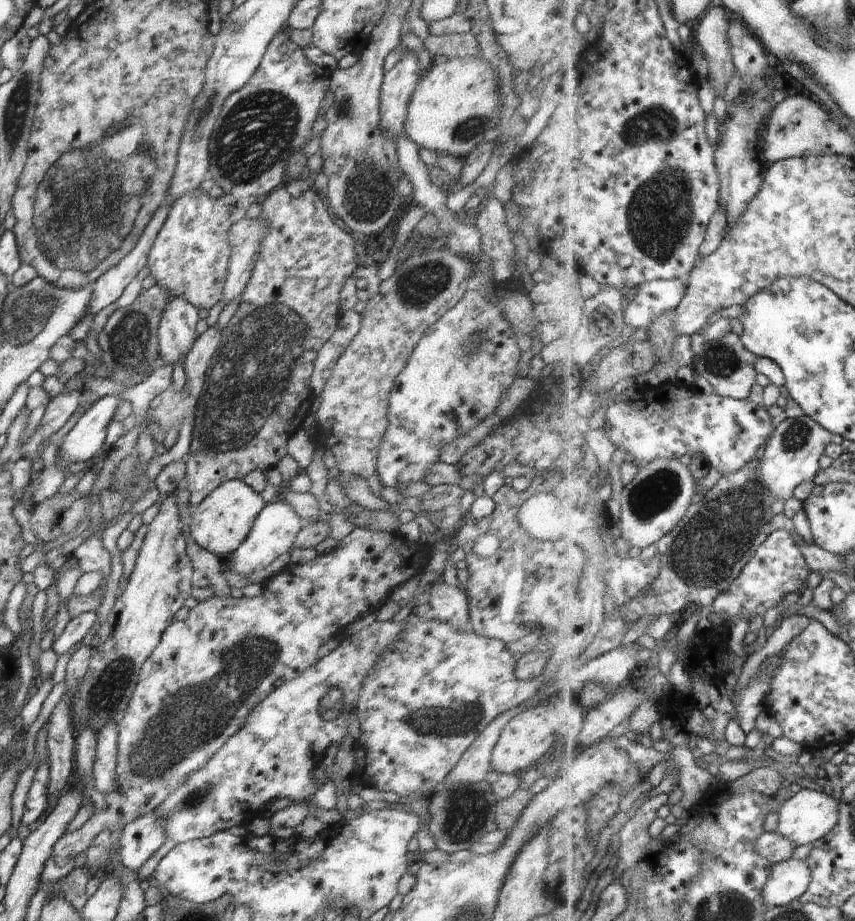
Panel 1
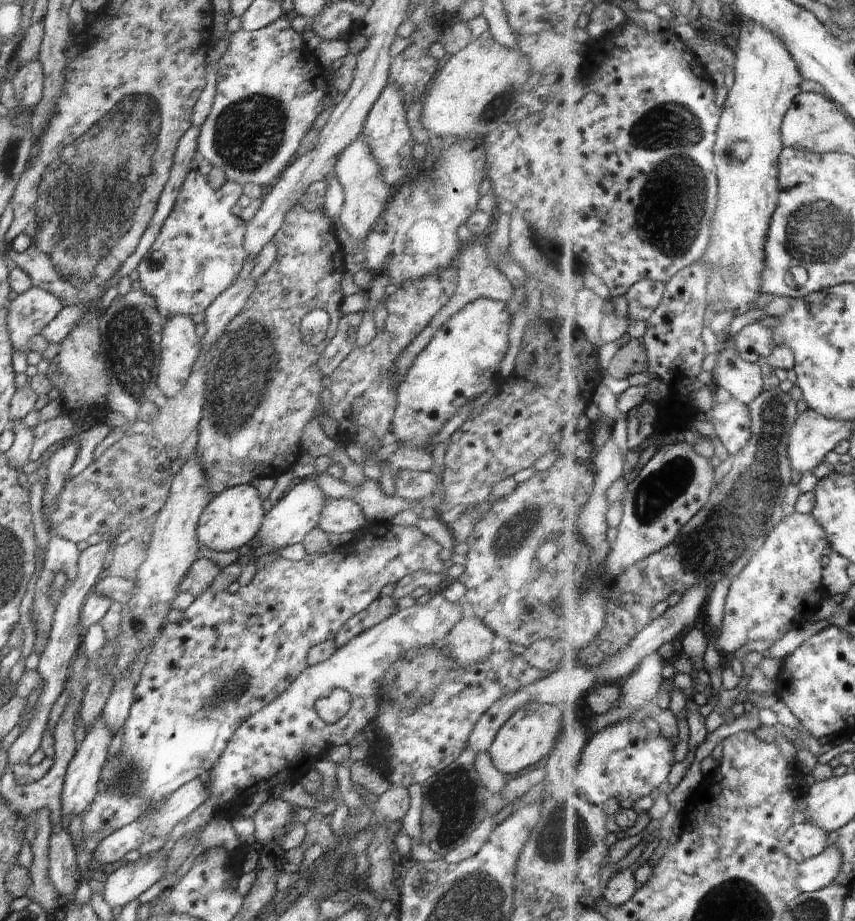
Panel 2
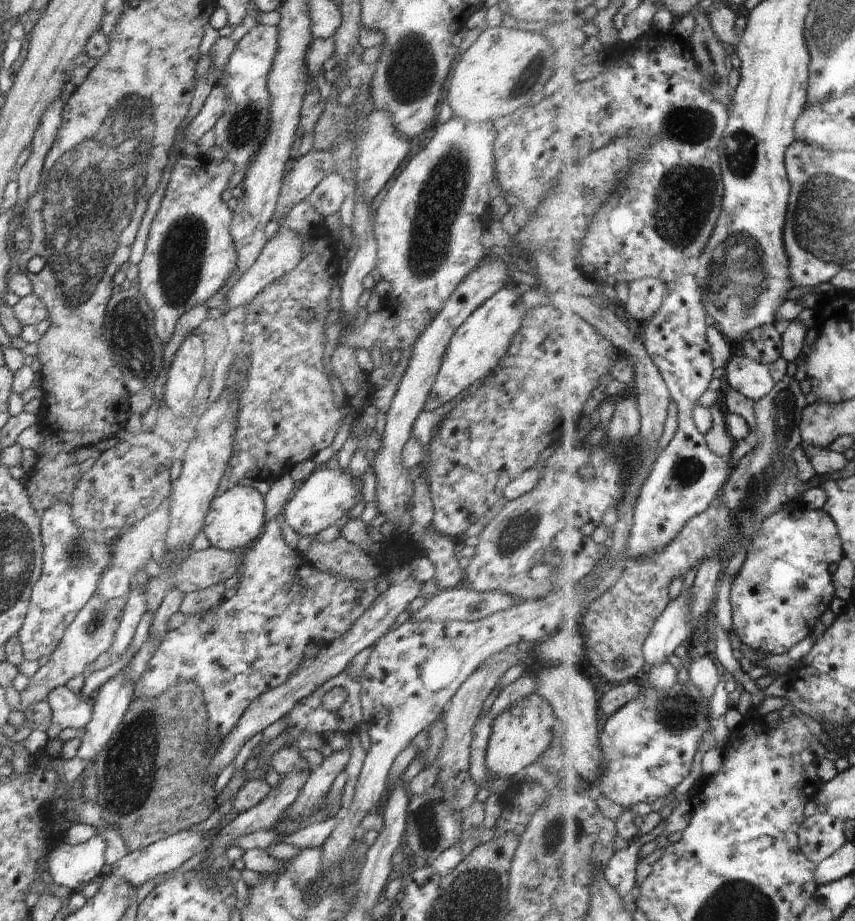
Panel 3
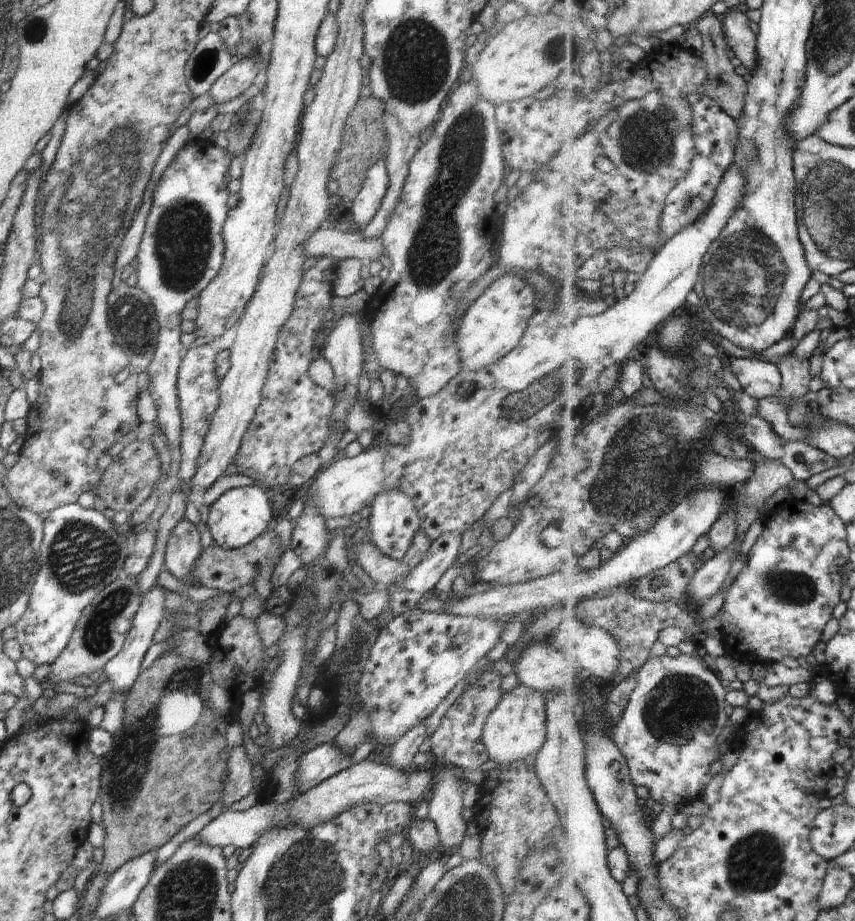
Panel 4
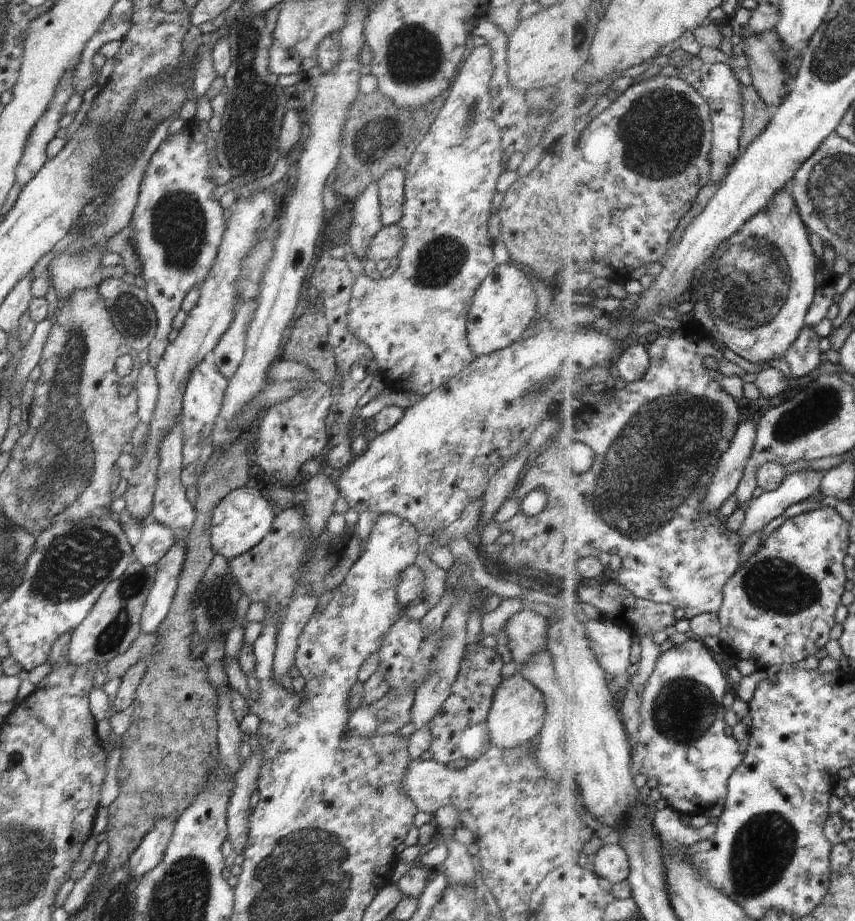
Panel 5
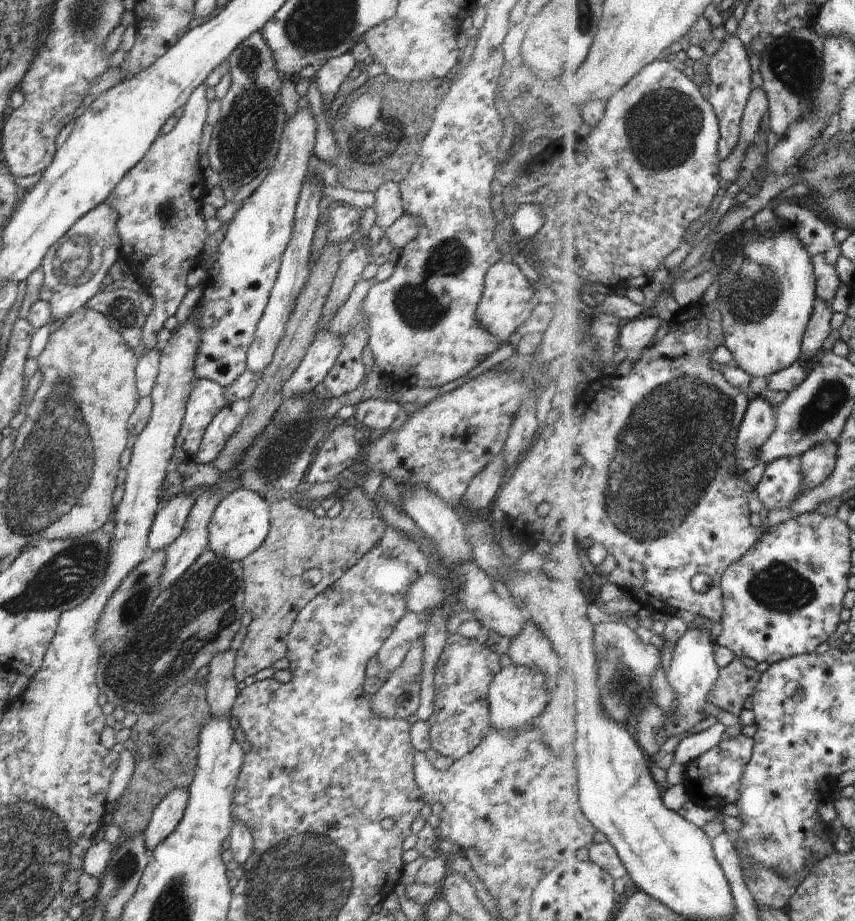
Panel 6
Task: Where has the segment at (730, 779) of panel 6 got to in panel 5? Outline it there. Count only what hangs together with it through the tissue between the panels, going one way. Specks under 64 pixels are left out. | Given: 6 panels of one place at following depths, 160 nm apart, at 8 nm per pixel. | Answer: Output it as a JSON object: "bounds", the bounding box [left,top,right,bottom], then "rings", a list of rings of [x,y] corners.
{"bounds":[632,639,749,816],"rings":[[[687,639],[685,643],[681,645],[675,645],[674,648],[670,649],[667,653],[663,653],[657,664],[657,669],[652,675],[650,682],[647,684],[643,700],[642,714],[643,714],[643,725],[640,732],[636,737],[632,738],[634,744],[634,760],[633,760],[633,773],[646,774],[648,778],[657,778],[659,785],[658,788],[668,804],[677,808],[682,814],[688,816],[704,815],[710,808],[714,806],[725,806],[729,799],[729,780],[734,772],[737,771],[738,767],[742,766],[745,762],[745,758],[749,749],[749,744],[744,742],[738,742],[733,735],[726,735],[726,706],[724,706],[724,698],[726,694],[730,692],[731,686],[728,684],[728,678],[720,666],[719,660],[714,658],[712,649],[709,648],[705,643],[700,640]]]}

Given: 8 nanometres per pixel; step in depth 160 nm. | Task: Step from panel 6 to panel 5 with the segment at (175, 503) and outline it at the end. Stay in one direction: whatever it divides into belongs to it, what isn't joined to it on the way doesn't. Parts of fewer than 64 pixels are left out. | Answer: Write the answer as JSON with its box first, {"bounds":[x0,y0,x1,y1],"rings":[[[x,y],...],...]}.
{"bounds":[133,520,174,566],"rings":[[[148,520],[143,524],[140,542],[133,547],[134,556],[142,566],[155,565],[174,543],[173,528]]]}

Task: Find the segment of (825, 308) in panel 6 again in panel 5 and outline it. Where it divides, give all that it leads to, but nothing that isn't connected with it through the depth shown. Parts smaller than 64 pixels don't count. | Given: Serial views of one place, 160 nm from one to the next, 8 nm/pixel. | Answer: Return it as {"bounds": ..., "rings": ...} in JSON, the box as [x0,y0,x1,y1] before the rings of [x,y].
{"bounds":[784,326,824,378],"rings":[[[806,326],[801,338],[793,344],[784,358],[789,363],[794,376],[804,378],[824,362],[820,342],[822,337],[816,332],[816,328]]]}

